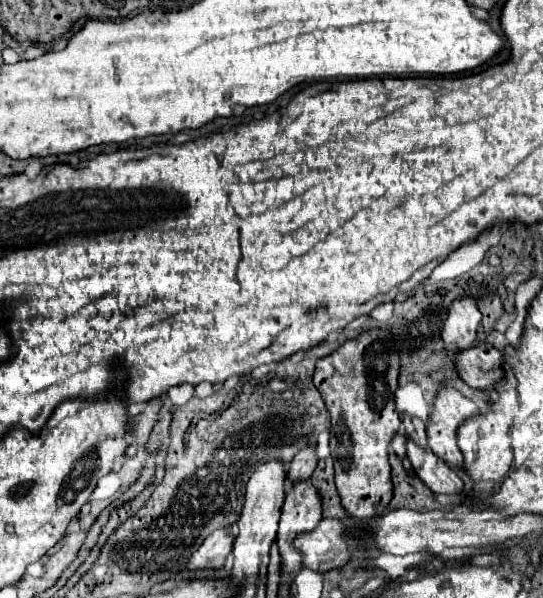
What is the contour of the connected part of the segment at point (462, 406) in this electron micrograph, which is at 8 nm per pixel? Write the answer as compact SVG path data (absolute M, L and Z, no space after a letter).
M449 386L441 388L435 396L433 412L427 418L429 448L435 454L459 454L461 464L461 452L457 448L457 426L477 412L479 408L475 402L465 398L459 390Z

